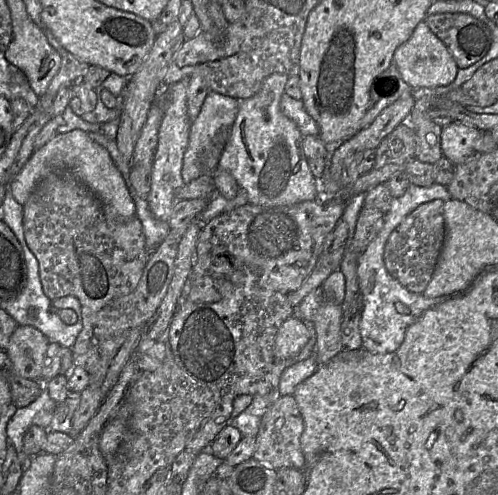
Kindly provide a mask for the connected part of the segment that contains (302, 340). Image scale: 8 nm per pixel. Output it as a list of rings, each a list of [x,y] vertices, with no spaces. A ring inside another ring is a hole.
[[[294,315],[286,319],[279,328],[275,343],[275,360],[297,355],[310,339],[310,332],[304,322]]]

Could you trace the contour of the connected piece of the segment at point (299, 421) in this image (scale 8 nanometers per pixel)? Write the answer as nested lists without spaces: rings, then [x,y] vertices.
[[[293,395],[281,396],[261,418],[258,433],[255,437],[254,459],[273,469],[303,469],[305,457],[301,448],[301,436],[304,421]]]

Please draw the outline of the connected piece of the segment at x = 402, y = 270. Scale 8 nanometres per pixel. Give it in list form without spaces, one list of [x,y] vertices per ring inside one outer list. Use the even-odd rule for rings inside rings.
[[[443,200],[424,203],[411,212],[390,234],[384,263],[389,274],[407,290],[422,294],[434,273],[445,240]]]

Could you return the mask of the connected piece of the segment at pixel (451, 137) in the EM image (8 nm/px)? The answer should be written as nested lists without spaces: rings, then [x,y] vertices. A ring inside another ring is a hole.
[[[453,122],[443,128],[441,133],[441,150],[443,156],[454,165],[472,158],[475,145],[482,136],[482,131],[474,126]]]

